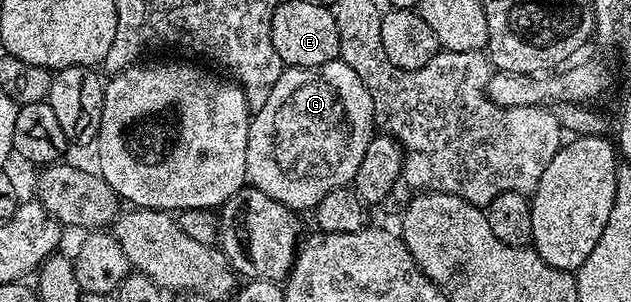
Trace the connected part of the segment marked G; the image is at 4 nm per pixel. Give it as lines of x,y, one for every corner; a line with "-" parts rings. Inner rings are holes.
343,59
316,67
287,67
277,77
265,105
251,117
245,149
250,186
296,213
310,212
325,193
348,186
354,180
361,157
365,157
365,149
369,149
369,141
376,131
373,97
369,97
369,89
361,85
361,77

